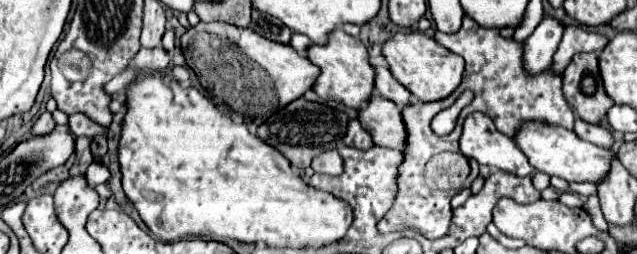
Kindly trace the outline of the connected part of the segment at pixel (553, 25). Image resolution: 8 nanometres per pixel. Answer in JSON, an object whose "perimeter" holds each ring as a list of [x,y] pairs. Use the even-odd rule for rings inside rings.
{"perimeter":[[[544,18],[536,30],[522,42],[522,62],[528,74],[542,74],[550,68],[552,56],[562,38],[562,24],[554,18]]]}

